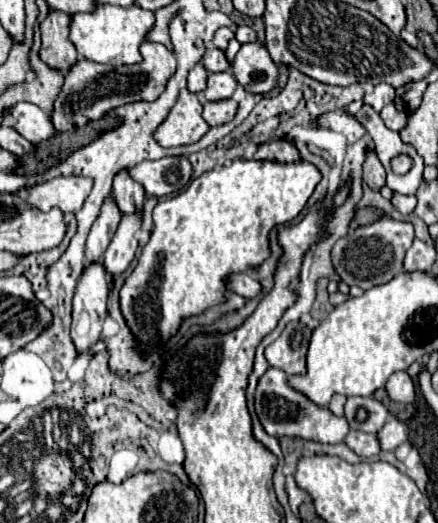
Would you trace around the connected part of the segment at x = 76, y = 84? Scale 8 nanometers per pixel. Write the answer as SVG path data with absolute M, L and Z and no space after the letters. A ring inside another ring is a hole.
M144 40L140 44L140 54L142 54L142 62L132 64L132 66L96 64L96 62L90 62L80 56L70 66L70 70L64 78L64 84L54 100L54 108L50 112L54 128L58 132L72 130L76 126L84 126L90 120L102 118L108 110L112 110L120 104L126 104L132 100L156 100L156 96L160 96L168 78L176 70L176 58L164 44L156 44L156 42L148 42L148 40Z

